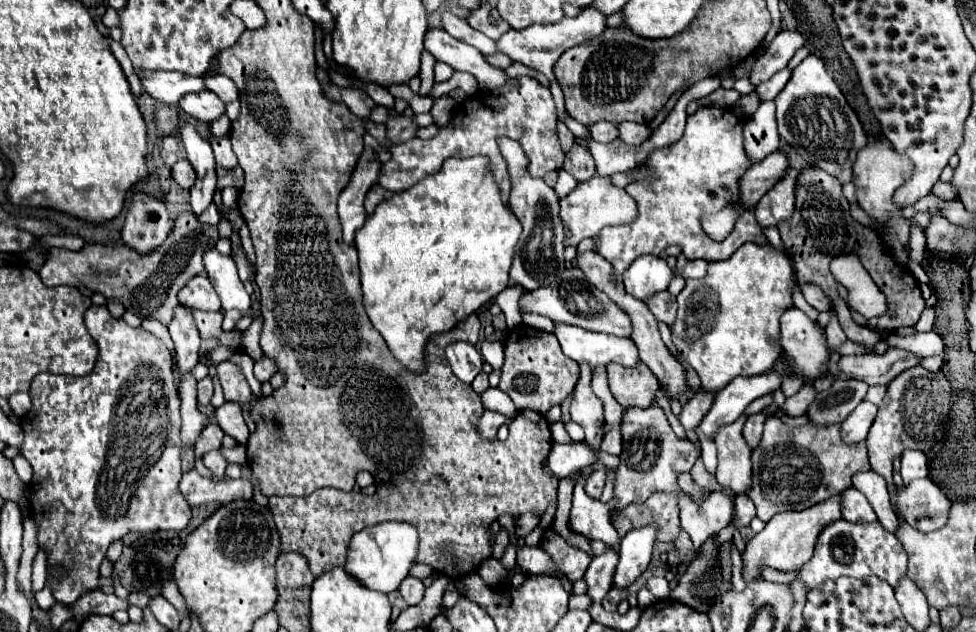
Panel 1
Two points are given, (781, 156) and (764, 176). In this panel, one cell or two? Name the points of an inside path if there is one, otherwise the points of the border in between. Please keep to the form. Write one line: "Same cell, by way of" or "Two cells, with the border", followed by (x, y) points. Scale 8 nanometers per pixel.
Same cell, by way of (773, 166)

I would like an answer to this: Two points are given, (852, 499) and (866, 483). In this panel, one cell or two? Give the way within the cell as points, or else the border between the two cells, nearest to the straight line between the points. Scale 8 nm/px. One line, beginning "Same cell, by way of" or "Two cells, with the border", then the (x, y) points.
Two cells, with the border (852, 486), (855, 487), (855, 489), (858, 489), (872, 503), (873, 509), (875, 510), (875, 513), (878, 517), (878, 522)

